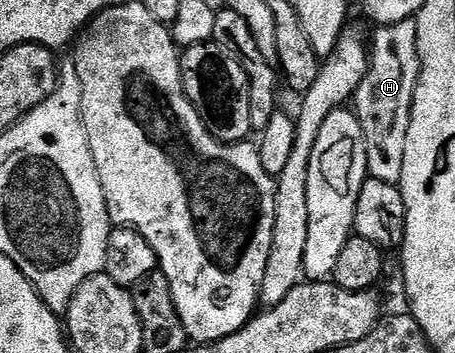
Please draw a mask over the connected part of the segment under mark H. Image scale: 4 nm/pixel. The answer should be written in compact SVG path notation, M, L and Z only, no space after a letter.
M408 18L402 22L393 22L390 26L378 25L377 31L374 32L373 38L371 34L371 53L369 55L369 67L367 72L363 76L363 80L359 84L355 95L355 113L359 124L361 125L361 131L365 137L365 147L367 148L367 164L369 165L369 177L375 180L383 180L384 182L392 182L394 184L400 183L403 176L403 152L407 152L407 128L411 124L411 108L413 107L413 101L415 100L415 88L417 87L417 81L421 75L421 61L419 60L419 52L417 51L417 23L413 18Z

